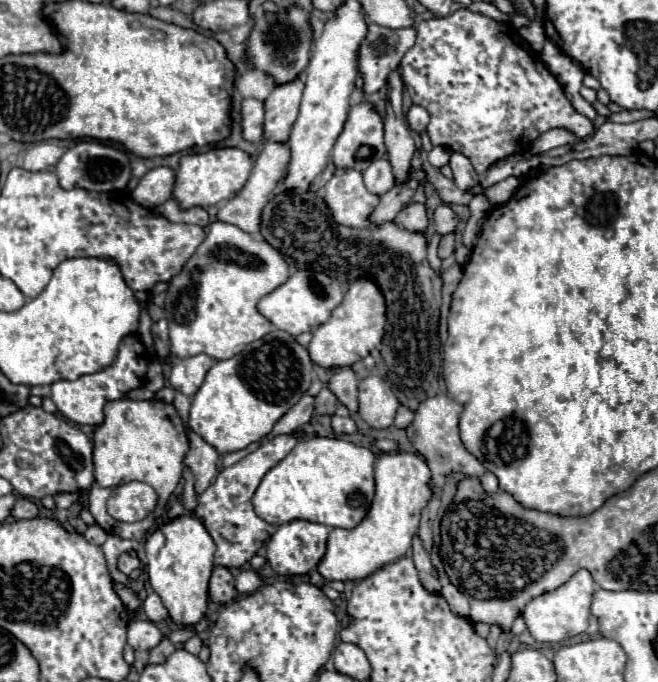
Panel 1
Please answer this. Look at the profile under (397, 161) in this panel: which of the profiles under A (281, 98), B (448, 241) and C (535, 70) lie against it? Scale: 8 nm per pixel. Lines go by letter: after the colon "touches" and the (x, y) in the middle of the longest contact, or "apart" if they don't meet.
A: apart
B: apart
C: touches (401, 78)

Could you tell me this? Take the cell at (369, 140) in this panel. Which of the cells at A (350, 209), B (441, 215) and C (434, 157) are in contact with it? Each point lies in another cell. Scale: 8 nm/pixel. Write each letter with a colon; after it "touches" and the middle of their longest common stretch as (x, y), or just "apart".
A: touches (352, 169)
B: apart
C: apart

